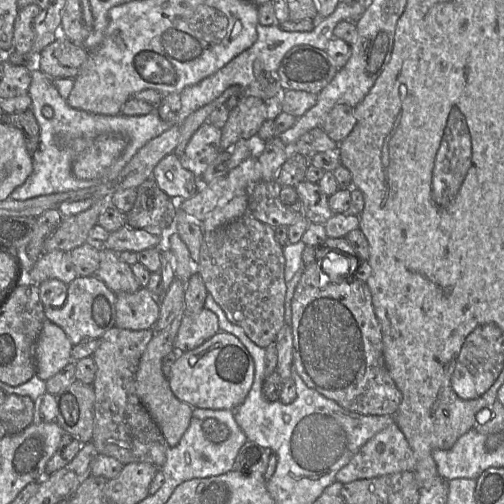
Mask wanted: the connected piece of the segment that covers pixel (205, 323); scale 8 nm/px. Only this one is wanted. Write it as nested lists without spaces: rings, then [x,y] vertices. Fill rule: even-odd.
[[[209,309],[184,313],[174,340],[174,349],[183,352],[193,350],[219,331],[218,318]]]

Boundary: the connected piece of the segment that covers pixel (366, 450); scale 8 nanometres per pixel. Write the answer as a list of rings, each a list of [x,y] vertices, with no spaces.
[[[396,423],[375,434],[335,476],[336,481],[346,484],[355,480],[375,478],[403,471],[413,471],[416,465],[414,453]]]

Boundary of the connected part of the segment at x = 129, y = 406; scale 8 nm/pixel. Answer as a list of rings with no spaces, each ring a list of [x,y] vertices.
[[[114,326],[100,337],[99,346],[91,356],[97,366],[92,383],[95,392],[92,441],[99,454],[113,457],[124,465],[145,462],[161,469],[170,446],[136,391],[139,361],[154,335],[153,328],[130,330]]]

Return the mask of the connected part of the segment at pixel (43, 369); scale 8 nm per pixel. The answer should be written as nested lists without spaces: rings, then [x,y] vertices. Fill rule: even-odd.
[[[45,319],[43,329],[35,345],[36,376],[47,381],[72,359],[73,344],[64,330]]]

